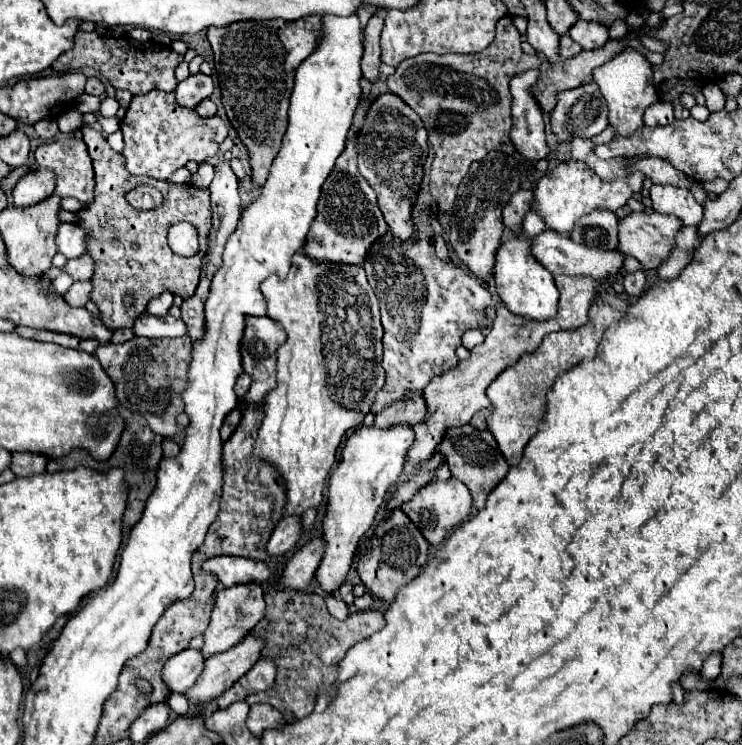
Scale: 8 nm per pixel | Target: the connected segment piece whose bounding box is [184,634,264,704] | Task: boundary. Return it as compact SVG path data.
M248 634L244 640L240 640L240 644L236 644L236 648L210 656L206 660L204 672L184 696L196 704L218 698L220 692L230 688L258 662L260 648L264 648L264 644L260 644L260 638Z

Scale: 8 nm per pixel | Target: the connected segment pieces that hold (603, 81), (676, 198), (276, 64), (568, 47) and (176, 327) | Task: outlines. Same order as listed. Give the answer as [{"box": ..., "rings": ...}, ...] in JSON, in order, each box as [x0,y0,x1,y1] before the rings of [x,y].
[{"box":[592,48,658,136],"rings":[[[626,48],[624,52],[620,52],[620,56],[614,56],[612,62],[602,64],[592,74],[594,74],[594,82],[600,86],[600,92],[608,104],[610,124],[616,128],[616,134],[630,136],[640,126],[644,126],[642,122],[644,110],[658,100],[654,78],[652,78],[652,64],[648,62],[648,58],[634,48]]]},{"box":[652,186,702,226],"rings":[[[652,186],[652,208],[660,214],[676,216],[684,226],[698,226],[702,220],[702,206],[694,200],[690,190],[676,186]]]},{"box":[208,16,322,188],"rings":[[[306,16],[294,22],[236,22],[224,28],[208,28],[222,104],[232,128],[248,150],[252,188],[260,188],[268,178],[270,164],[280,150],[288,126],[288,100],[292,94],[294,72],[300,62],[316,50],[320,36],[322,16]]]},{"box":[560,34,582,58],"rings":[[[564,34],[564,36],[560,38],[560,56],[572,58],[572,56],[576,56],[580,50],[582,50],[582,48],[580,48],[576,42],[572,42],[568,34]]]},{"box":[132,312,186,338],"rings":[[[144,312],[142,316],[136,318],[132,326],[134,336],[144,336],[144,338],[170,338],[170,336],[184,336],[186,334],[186,324],[182,320],[176,320],[172,316],[152,316]]]}]

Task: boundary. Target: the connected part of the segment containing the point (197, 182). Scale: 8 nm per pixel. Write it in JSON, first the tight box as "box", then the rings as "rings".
{"box":[192,162,214,188],"rings":[[[204,162],[204,164],[200,164],[198,174],[192,178],[192,186],[194,188],[208,188],[212,182],[212,176],[214,176],[214,168],[208,162]]]}

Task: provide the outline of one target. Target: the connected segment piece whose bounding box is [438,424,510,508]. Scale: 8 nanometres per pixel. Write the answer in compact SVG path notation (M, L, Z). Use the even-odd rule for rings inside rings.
M470 424L450 428L446 432L442 444L438 446L438 450L446 456L446 462L448 462L448 468L452 472L452 476L468 486L476 508L484 508L486 496L492 492L492 488L496 488L496 484L506 476L506 472L510 468L508 462L504 460L502 452L498 450L498 444L496 444L494 436L488 430L480 432L480 430L472 428Z

